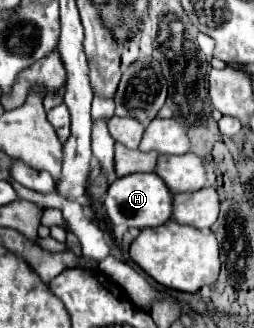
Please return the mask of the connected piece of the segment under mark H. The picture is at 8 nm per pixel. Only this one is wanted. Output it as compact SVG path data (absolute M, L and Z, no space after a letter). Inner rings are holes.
M130 174L126 178L116 178L106 192L104 210L112 226L136 226L154 228L170 220L172 216L172 194L166 184L156 174Z

